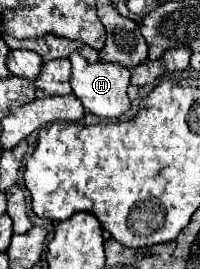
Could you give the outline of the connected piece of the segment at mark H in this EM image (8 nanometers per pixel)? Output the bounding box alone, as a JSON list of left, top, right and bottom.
[70,52,130,118]

